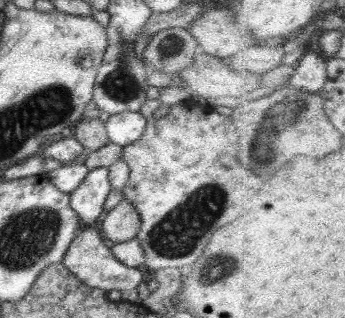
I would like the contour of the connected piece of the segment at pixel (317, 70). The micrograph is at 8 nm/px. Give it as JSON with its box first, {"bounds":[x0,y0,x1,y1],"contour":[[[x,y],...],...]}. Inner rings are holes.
{"bounds":[287,52,327,94],"contour":[[[304,52],[287,85],[320,94],[327,80],[327,61],[316,53]]]}

